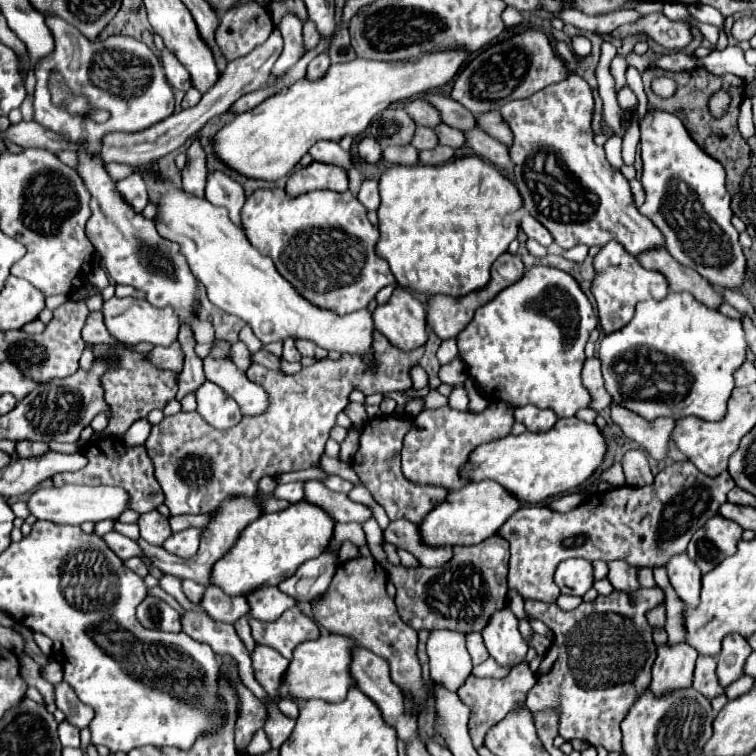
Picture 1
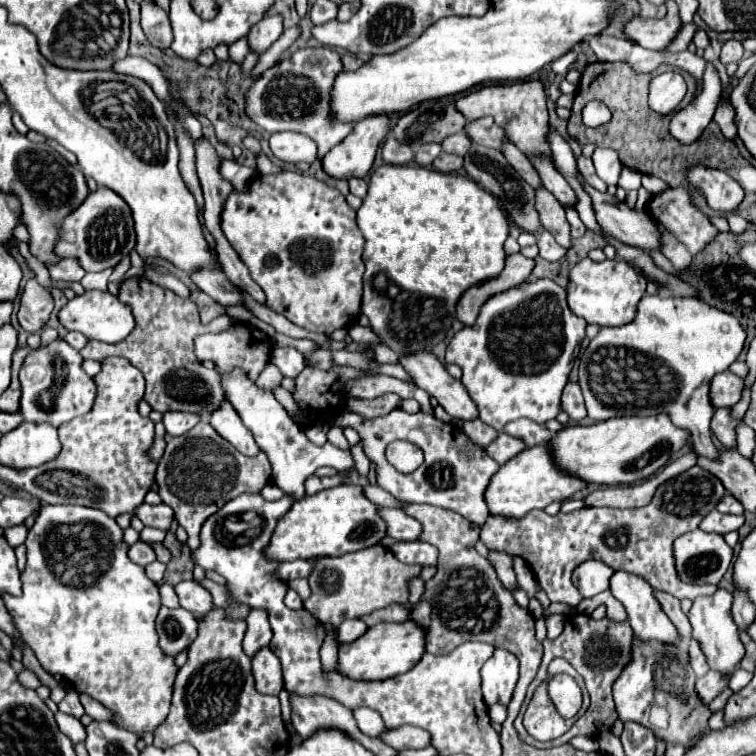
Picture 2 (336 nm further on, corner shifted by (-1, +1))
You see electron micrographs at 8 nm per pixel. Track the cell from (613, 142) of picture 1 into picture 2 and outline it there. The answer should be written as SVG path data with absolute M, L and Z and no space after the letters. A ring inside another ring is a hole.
M597 147L593 151L593 163L595 163L595 169L597 169L597 175L607 183L607 185L617 185L619 181L619 173L623 169L617 153L613 149L607 149L607 147Z

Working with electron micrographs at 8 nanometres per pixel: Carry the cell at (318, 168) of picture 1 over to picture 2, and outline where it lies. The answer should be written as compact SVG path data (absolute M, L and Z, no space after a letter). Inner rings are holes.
M371 115L355 123L351 135L333 147L323 157L323 169L327 175L335 179L351 179L351 177L365 177L373 165L375 153L389 131L389 117L387 115Z

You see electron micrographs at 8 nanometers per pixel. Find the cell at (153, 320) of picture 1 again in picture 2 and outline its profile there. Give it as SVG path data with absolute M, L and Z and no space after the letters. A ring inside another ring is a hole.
M85 291L83 295L77 295L75 299L67 301L67 305L59 311L59 323L67 331L79 331L87 339L103 341L103 343L119 343L123 341L135 327L135 319L123 303L119 303L117 297L113 297L109 291Z

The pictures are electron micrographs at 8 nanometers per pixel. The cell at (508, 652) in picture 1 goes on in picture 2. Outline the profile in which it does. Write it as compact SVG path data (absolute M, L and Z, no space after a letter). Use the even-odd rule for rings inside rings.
M497 649L495 655L481 669L481 689L487 705L509 705L515 683L519 679L519 661L505 649Z

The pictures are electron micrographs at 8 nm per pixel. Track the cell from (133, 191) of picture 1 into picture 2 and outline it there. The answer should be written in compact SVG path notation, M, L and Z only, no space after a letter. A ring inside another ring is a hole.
M97 187L87 195L87 199L71 213L67 219L63 219L59 229L59 239L55 243L55 255L67 259L77 259L79 265L91 273L91 271L103 271L109 267L115 267L129 251L135 247L135 231L133 231L133 219L131 209L115 191Z

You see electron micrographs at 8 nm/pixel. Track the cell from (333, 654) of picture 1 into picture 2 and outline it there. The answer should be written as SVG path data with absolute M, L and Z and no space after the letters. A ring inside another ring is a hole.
M407 619L403 623L377 623L365 631L357 641L343 643L339 647L339 663L337 669L343 675L351 675L351 679L389 679L401 673L407 673L411 667L419 663L425 653L425 629Z

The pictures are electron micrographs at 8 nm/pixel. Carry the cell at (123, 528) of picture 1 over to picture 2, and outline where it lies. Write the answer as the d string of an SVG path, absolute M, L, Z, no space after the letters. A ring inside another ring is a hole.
M145 527L141 531L141 541L153 541L153 543L161 543L165 539L167 531L163 529L155 529L155 527Z

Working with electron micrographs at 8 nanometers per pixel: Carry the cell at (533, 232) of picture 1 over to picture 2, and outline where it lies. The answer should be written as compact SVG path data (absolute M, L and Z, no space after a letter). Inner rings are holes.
M543 231L541 235L539 235L539 257L543 257L545 261L559 261L559 259L563 259L565 257L565 249L563 247L559 247L557 243L555 243L555 239L547 233L547 231Z

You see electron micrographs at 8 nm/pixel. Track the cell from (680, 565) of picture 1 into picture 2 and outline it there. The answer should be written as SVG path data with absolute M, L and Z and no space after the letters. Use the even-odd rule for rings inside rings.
M717 589L717 593L711 597L699 597L689 611L689 621L693 625L693 639L701 643L709 667L713 671L719 671L723 677L731 677L745 655L745 647L739 641L739 629L735 627L735 621L731 617L731 599L733 599L731 593L727 593L725 589Z

